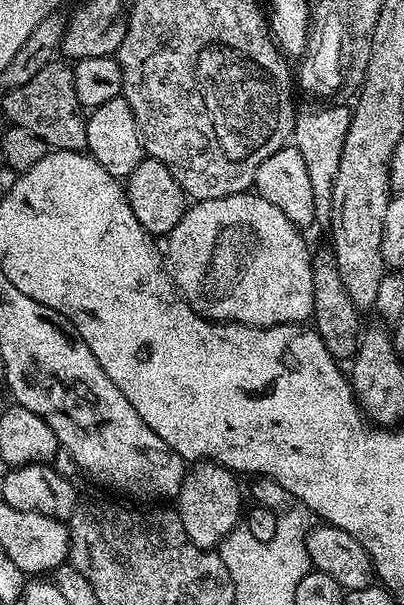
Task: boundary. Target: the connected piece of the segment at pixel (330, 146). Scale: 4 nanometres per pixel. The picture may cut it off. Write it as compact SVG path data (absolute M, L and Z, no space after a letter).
M337 102L329 108L304 108L295 113L291 143L306 162L306 174L310 174L310 190L314 192L315 223L324 226L332 223L332 191L338 174L338 162L342 158L342 146L346 142L346 130L350 130L352 108L347 103Z

